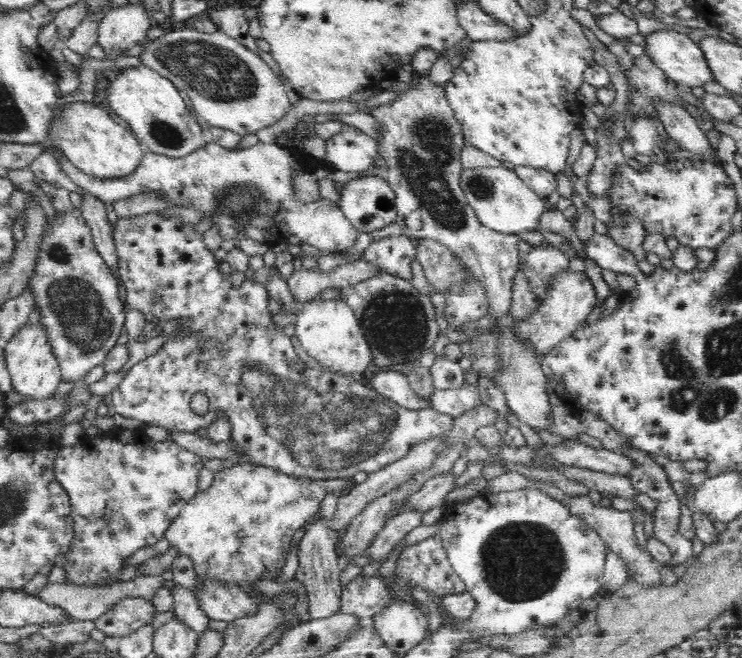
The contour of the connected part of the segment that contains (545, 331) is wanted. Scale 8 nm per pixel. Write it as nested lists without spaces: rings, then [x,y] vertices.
[[[566,271],[553,282],[552,290],[547,299],[540,302],[538,310],[532,316],[517,324],[517,330],[534,343],[540,355],[546,355],[554,344],[570,336],[582,322],[587,320],[597,305],[594,286],[584,271]]]

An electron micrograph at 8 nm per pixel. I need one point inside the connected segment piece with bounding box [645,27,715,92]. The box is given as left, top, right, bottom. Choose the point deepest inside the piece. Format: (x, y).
(671, 49)

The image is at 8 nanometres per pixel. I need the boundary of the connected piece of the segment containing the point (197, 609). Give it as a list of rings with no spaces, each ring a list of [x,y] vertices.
[[[184,587],[172,590],[172,594],[175,618],[178,619],[178,623],[202,637],[208,630],[211,619],[202,608],[198,596]]]

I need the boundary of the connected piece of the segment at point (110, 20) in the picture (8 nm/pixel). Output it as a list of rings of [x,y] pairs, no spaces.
[[[128,3],[115,9],[102,20],[96,38],[96,44],[106,54],[104,60],[110,62],[144,40],[151,28],[143,5]]]

